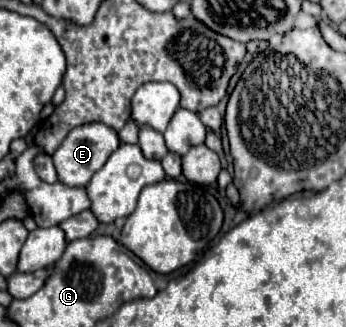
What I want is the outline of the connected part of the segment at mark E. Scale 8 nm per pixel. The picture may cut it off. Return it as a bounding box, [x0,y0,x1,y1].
[53,122,119,186]

